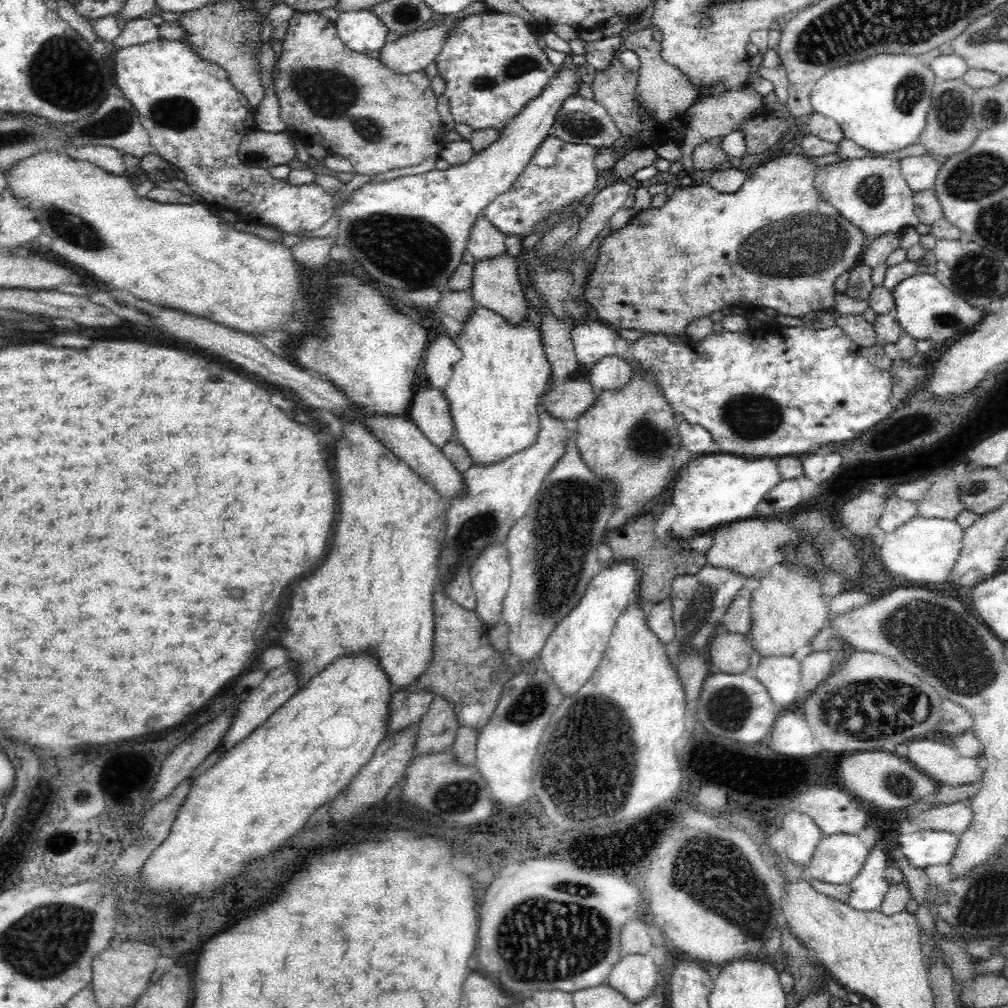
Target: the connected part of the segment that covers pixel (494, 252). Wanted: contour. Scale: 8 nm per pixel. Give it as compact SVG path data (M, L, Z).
M484 214L478 216L466 245L472 261L492 260L507 254L506 237L487 221Z

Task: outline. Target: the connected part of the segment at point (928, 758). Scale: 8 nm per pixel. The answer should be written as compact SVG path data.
M912 740L906 742L906 750L905 759L940 785L961 785L982 779L983 772L975 758L958 754L950 742Z

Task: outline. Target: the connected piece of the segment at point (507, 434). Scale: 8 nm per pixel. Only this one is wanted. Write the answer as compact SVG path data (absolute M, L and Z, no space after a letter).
M477 307L474 308L474 312L472 312L472 318L464 323L462 332L452 336L454 343L461 349L462 358L460 359L460 362L457 362L453 366L452 376L450 376L450 380L442 393L447 400L454 425L454 439L457 439L457 442L464 447L464 450L466 450L471 461L476 466L492 466L492 464L502 462L502 460L506 460L510 458L510 456L515 456L518 452L522 452L524 449L530 448L538 442L538 434L540 434L540 398L547 392L547 382L551 378L551 364L544 353L541 336L537 331L538 327L539 323L537 320L533 320L533 318L530 318L528 322L524 322L524 324L520 324L520 326L512 326L507 320L504 320L495 312L492 312L487 308Z

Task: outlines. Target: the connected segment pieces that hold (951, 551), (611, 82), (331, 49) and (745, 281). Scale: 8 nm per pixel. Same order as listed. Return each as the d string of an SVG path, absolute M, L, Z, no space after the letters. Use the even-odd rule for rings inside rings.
M917 514L899 526L894 532L885 534L878 554L882 566L888 572L900 574L896 578L908 578L914 582L940 582L945 584L956 558L962 548L963 528L954 520L928 518Z
M621 50L613 55L604 70L596 70L594 72L594 80L590 84L592 91L594 91L593 100L607 111L607 114L616 125L618 133L620 133L620 139L611 147L612 152L615 154L615 160L618 161L620 158L624 158L631 151L652 149L655 145L662 145L668 142L672 142L681 148L685 144L685 135L688 128L685 114L676 114L676 116L672 116L672 118L668 118L665 121L660 121L655 116L651 116L649 110L639 100L639 70L626 68L626 65L620 61L620 53ZM625 146L634 148L623 150Z
M295 11L289 23L289 29L285 38L285 43L278 47L276 59L276 83L275 91L280 104L280 114L285 122L286 133L292 135L296 141L304 143L306 146L322 145L325 150L330 153L340 154L344 158L348 158L358 174L364 176L374 176L380 172L388 172L394 168L406 168L406 166L416 166L433 155L438 154L439 150L446 145L445 131L443 122L440 118L438 106L439 99L434 95L431 88L431 81L426 77L425 73L418 72L412 74L392 73L386 71L377 58L370 58L362 52L354 52L352 49L346 48L344 43L339 39L334 23L328 21L320 12L298 12Z
M793 154L778 157L759 166L748 175L748 178L740 185L740 188L733 193L718 192L709 184L678 187L672 196L668 197L666 204L662 208L652 207L648 211L640 212L624 228L618 231L611 231L601 242L595 268L591 272L583 290L584 300L590 302L594 306L594 310L597 310L604 320L612 322L619 328L638 330L638 332L650 335L663 334L683 337L688 324L692 320L698 320L702 316L710 317L711 314L720 311L721 308L726 308L726 306L731 308L740 306L740 308L746 308L746 311L748 311L750 306L756 306L758 309L774 308L778 314L787 314L799 319L811 310L823 310L824 312L831 312L836 318L835 324L842 327L850 335L850 338L855 340L861 347L874 345L877 339L875 328L872 324L866 322L861 315L854 318L843 318L833 312L835 305L834 296L836 294L834 284L844 272L850 272L859 264L867 241L857 228L842 219L836 209L830 207L825 200L818 196L814 184L814 175L817 168L818 166L810 163L808 156Z

